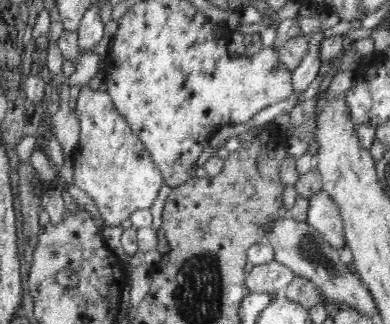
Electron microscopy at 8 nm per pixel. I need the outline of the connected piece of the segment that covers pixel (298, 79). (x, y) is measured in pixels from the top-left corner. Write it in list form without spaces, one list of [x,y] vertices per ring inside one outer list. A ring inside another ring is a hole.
[[[310,34],[309,51],[303,56],[301,63],[291,71],[292,94],[303,96],[312,81],[318,76],[320,59],[318,59],[318,44],[323,40],[320,34]]]

